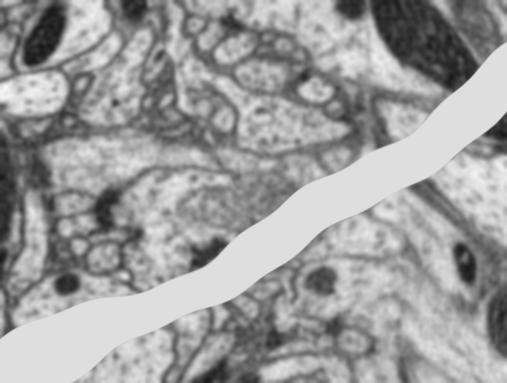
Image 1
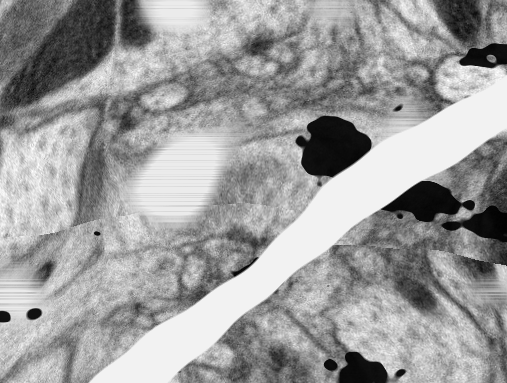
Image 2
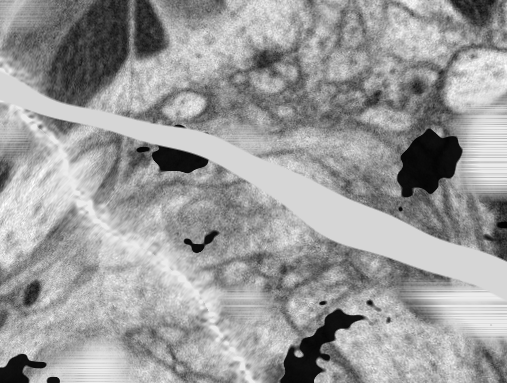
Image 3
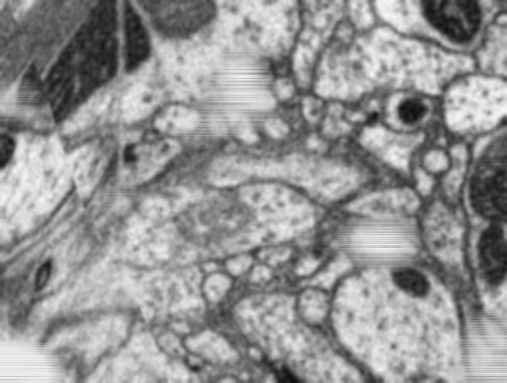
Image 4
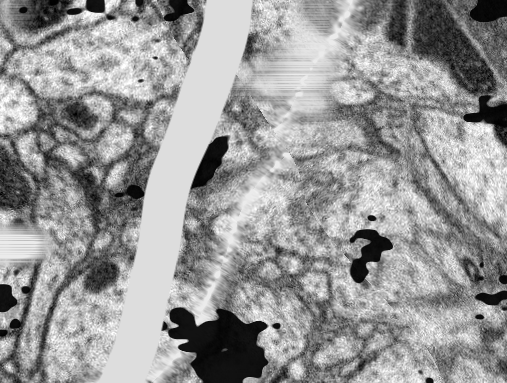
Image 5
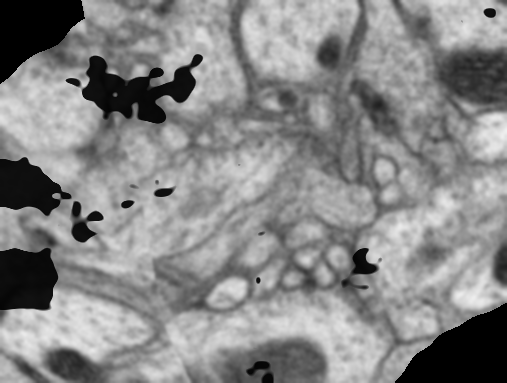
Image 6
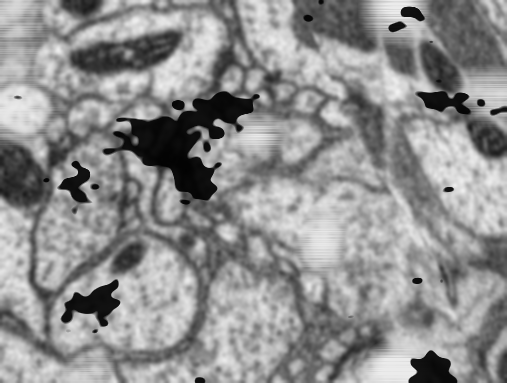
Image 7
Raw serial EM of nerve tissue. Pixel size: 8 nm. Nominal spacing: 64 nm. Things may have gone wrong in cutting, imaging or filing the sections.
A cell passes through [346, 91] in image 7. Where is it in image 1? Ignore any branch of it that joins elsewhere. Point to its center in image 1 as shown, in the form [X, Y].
[314, 89]

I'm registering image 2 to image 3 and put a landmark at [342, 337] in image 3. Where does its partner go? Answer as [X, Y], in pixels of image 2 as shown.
[347, 333]

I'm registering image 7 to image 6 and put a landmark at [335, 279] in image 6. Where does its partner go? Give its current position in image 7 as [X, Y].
[245, 68]

